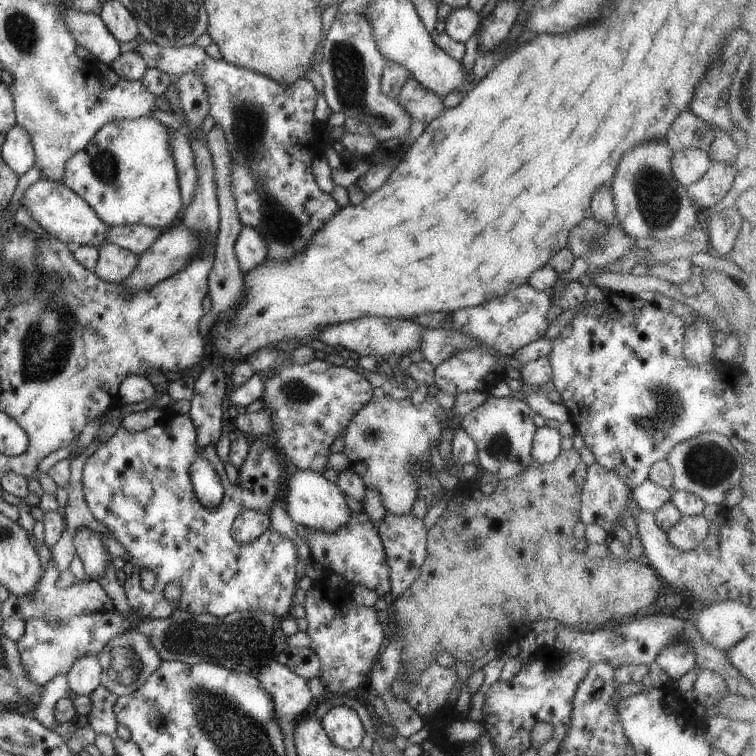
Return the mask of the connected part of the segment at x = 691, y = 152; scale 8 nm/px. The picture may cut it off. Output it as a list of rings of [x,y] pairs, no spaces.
[[[687,147],[673,152],[670,167],[674,179],[687,188],[697,182],[710,169],[711,164],[708,152]]]

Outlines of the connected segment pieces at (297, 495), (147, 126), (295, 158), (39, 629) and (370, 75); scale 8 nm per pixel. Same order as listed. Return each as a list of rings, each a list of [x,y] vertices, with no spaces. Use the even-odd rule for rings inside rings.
[[[303,469],[291,470],[287,476],[288,495],[286,498],[287,513],[292,521],[308,529],[336,533],[351,518],[351,510],[340,488],[329,482],[321,473]]]
[[[155,117],[113,121],[68,160],[60,183],[76,192],[108,226],[149,225],[164,231],[183,207],[170,138],[171,130]]]
[[[144,42],[136,50],[143,55],[149,68],[156,68],[170,76],[194,72],[206,86],[209,116],[224,132],[231,159],[231,190],[235,208],[243,227],[254,228],[266,244],[267,260],[285,262],[300,255],[312,238],[336,215],[340,206],[316,183],[312,164],[324,156],[329,143],[324,137],[325,125],[316,121],[314,110],[319,97],[314,84],[300,78],[293,84],[279,84],[261,73],[235,66],[226,60],[214,60],[204,48],[194,45],[162,47]]]
[[[117,610],[103,611],[80,614],[62,621],[32,618],[25,622],[25,628],[24,636],[16,642],[21,664],[28,681],[44,688],[59,673],[67,674],[82,656],[98,657],[114,636],[133,628],[133,618]]]
[[[356,12],[342,14],[334,21],[324,44],[324,60],[318,71],[324,79],[324,96],[330,109],[334,113],[342,113],[346,118],[356,123],[365,122],[370,126],[372,133],[382,142],[383,146],[407,144],[405,134],[409,131],[414,120],[404,111],[396,99],[390,99],[381,92],[381,78],[384,74],[387,61],[377,51],[373,38],[372,28],[368,20]]]

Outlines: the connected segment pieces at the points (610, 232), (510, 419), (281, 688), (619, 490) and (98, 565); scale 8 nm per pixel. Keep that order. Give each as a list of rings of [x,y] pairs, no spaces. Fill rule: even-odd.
[[[587,214],[580,225],[572,228],[566,248],[572,251],[575,258],[582,257],[588,265],[602,268],[628,254],[634,247],[634,240],[620,229],[617,222],[607,228]]]
[[[489,395],[484,404],[468,412],[460,420],[460,426],[476,442],[478,468],[484,472],[498,474],[501,481],[517,476],[534,463],[532,448],[537,430],[534,418],[535,413],[524,400],[513,397],[494,398],[492,395]]]
[[[276,660],[262,667],[257,680],[272,696],[275,712],[282,718],[296,718],[315,705],[308,682]]]
[[[594,463],[592,466],[587,468],[587,478],[582,490],[581,504],[580,504],[580,517],[579,520],[586,526],[590,524],[598,524],[605,529],[608,534],[613,535],[615,525],[619,522],[624,527],[622,522],[622,510],[623,507],[627,506],[628,494],[632,490],[625,484],[625,481],[620,478],[616,472],[608,471],[603,468],[600,464]]]
[[[87,527],[79,529],[73,539],[75,552],[84,563],[85,574],[90,581],[98,581],[113,562],[100,536]]]

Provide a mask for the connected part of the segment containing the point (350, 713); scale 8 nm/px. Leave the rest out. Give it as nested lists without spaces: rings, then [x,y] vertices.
[[[346,705],[332,706],[320,722],[334,745],[344,749],[361,747],[365,735],[364,726],[351,708]]]

